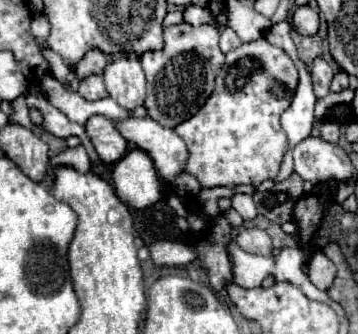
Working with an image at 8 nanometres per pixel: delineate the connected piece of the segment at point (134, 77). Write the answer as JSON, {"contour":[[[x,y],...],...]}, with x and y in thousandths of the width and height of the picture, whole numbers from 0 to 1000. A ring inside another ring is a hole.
{"contour":[[[327,174],[299,192],[293,216],[293,257],[316,299],[338,317],[372,329],[399,311],[405,299],[405,222],[394,210],[394,186],[383,174]]]}

